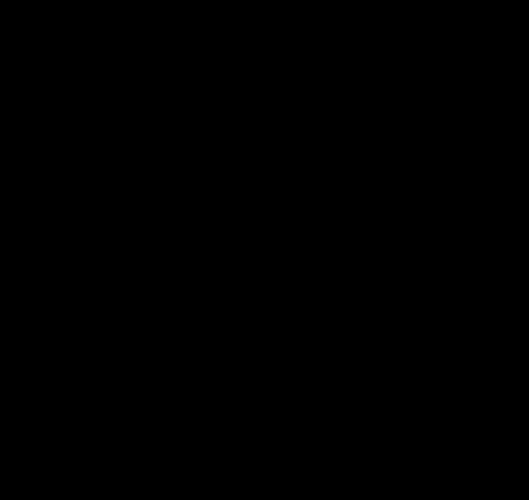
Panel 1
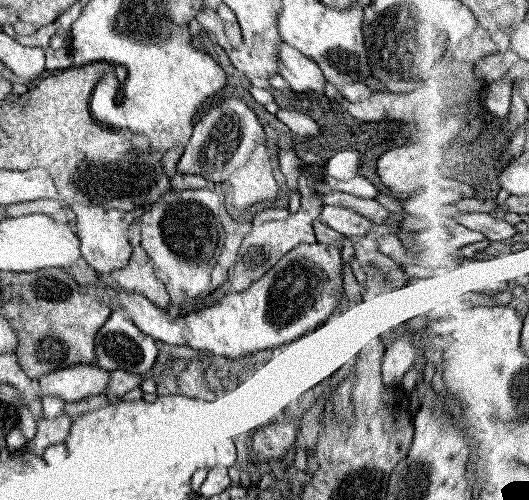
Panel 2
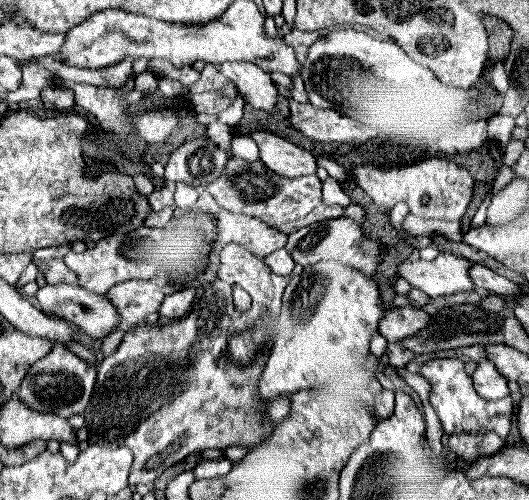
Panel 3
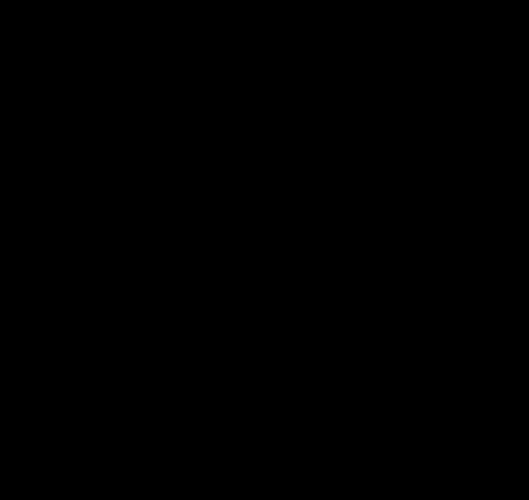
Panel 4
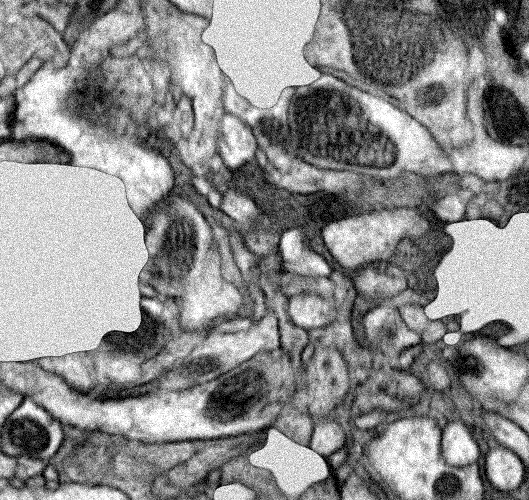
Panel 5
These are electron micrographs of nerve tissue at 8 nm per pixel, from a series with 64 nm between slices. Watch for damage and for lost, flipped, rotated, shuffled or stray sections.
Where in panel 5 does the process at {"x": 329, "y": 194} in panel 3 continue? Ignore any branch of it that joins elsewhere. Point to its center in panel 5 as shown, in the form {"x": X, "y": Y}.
{"x": 311, "y": 263}

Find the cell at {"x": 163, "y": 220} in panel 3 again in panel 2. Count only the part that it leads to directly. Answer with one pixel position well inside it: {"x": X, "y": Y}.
{"x": 180, "y": 182}

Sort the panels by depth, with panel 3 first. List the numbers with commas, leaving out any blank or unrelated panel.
3, 5, 2

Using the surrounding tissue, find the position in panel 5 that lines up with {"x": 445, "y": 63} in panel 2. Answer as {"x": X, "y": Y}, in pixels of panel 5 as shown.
{"x": 394, "y": 170}

